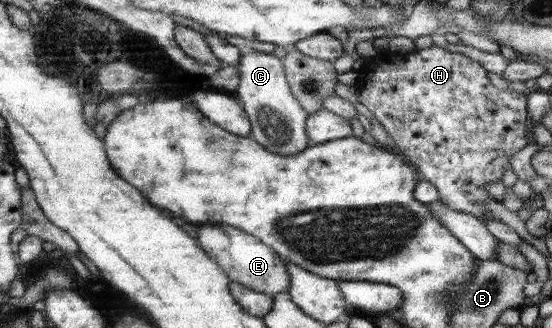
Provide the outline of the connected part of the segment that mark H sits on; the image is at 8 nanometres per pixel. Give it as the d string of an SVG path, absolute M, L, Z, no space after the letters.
M432 45L430 48L415 49L409 53L391 52L379 52L379 54L373 57L371 60L362 66L359 71L357 87L359 90L359 102L364 104L372 114L376 117L376 120L384 126L384 130L390 134L392 142L398 146L398 154L403 155L410 165L415 169L416 173L422 176L423 180L431 182L439 190L439 200L450 210L458 210L464 212L464 214L472 214L476 218L486 220L486 218L492 218L492 214L488 214L488 206L486 200L491 197L486 190L488 184L492 182L498 182L504 176L504 170L510 170L510 162L508 158L513 154L516 154L519 150L522 150L528 142L524 138L524 130L526 130L526 96L522 92L516 92L516 90L498 90L496 86L493 86L488 79L487 70L475 60L464 56L464 54L456 54L436 45Z

